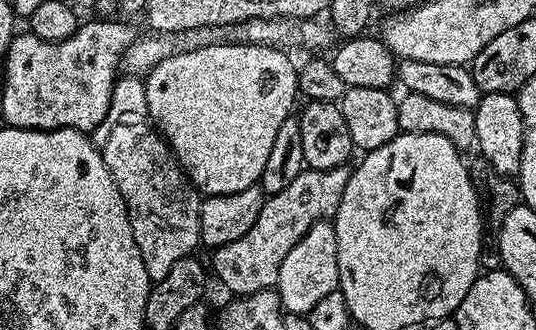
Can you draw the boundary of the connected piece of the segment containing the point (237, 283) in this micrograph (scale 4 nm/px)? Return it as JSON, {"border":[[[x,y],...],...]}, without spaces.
{"border":[[[298,116],[287,117],[277,130],[273,151],[269,151],[265,171],[261,171],[258,179],[264,194],[270,196],[263,202],[257,223],[253,223],[241,239],[233,239],[233,243],[225,243],[225,247],[210,254],[209,269],[214,280],[216,277],[231,295],[275,289],[279,284],[281,263],[285,255],[289,255],[293,243],[297,243],[297,239],[301,239],[313,223],[334,218],[341,195],[345,195],[345,183],[349,183],[350,178],[351,169],[347,165],[332,169],[305,168],[301,151],[301,123]]]}

